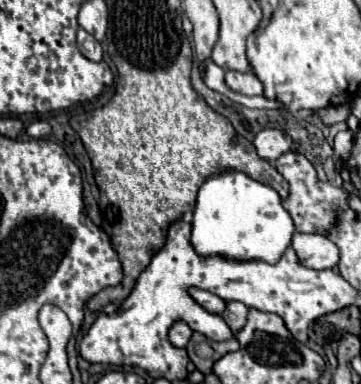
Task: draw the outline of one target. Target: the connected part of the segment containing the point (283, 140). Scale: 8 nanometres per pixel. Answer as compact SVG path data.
M262 129L254 137L254 147L262 159L276 159L292 149L292 139L278 129Z

